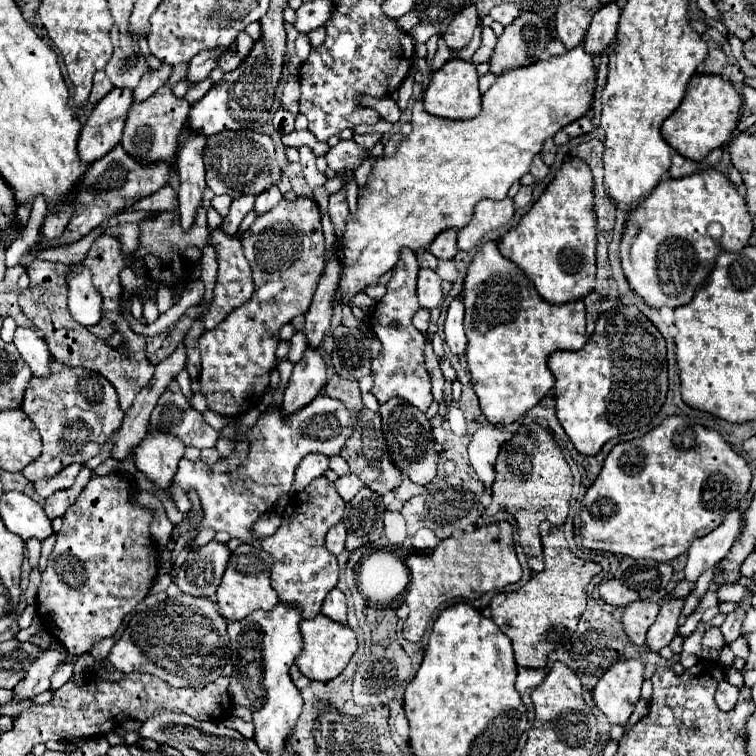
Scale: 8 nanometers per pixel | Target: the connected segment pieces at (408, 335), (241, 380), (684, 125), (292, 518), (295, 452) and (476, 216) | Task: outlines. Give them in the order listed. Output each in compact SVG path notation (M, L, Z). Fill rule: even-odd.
M403 248L401 258L395 264L393 276L387 284L385 298L381 302L377 302L377 306L369 314L371 328L377 334L377 338L381 340L381 352L371 362L371 372L375 376L371 394L379 400L379 404L385 404L389 398L397 396L397 398L413 404L421 412L427 412L427 408L433 402L431 376L429 376L429 372L425 368L425 360L423 360L423 348L429 342L429 338L425 334L417 332L417 328L411 322L413 314L419 310L419 302L417 302L417 294L415 294L417 272L419 272L419 266L417 266L415 252L411 252L409 248Z
M297 196L297 200L281 200L275 208L257 216L251 228L241 234L241 244L243 244L245 258L249 260L249 266L253 270L255 292L247 304L233 310L215 330L207 330L199 338L201 360L203 360L201 374L199 374L201 392L207 398L209 410L219 412L221 416L245 414L269 390L269 374L275 368L277 332L283 324L291 322L295 316L305 314L311 304L319 274L325 268L325 260L323 260L325 240L323 240L321 214L319 214L317 202L307 196Z
M695 74L689 80L681 106L661 124L661 136L681 156L699 162L711 150L723 146L729 140L737 126L741 104L741 96L737 94L731 82L715 74Z
M327 478L313 480L303 492L295 494L283 512L281 526L273 536L261 540L261 548L271 554L271 586L279 594L279 602L287 606L297 606L301 616L315 618L321 612L325 596L335 588L339 566L337 558L325 548L325 534L331 526L343 520L345 502L337 494L333 482Z
M317 396L309 406L301 408L289 418L281 418L281 410L271 410L259 416L257 424L245 434L243 442L235 444L229 458L219 460L215 466L207 466L201 460L191 462L183 458L175 484L185 492L197 490L205 510L205 518L199 530L213 528L217 532L229 532L231 538L255 542L251 526L267 510L271 510L281 494L287 494L287 478L293 480L293 472L303 456L309 452L335 456L345 440L357 426L357 410L345 408L339 400L329 396Z
M505 198L501 202L495 200L481 200L473 208L473 216L469 226L459 230L457 246L461 250L471 250L477 246L477 242L491 230L505 226L515 216L515 204L513 198Z

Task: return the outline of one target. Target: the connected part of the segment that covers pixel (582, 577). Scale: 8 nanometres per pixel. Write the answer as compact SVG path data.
M549 522L541 524L541 542L543 542L545 570L533 574L531 580L523 588L519 588L517 592L505 594L505 600L503 600L503 592L495 594L493 600L491 600L491 618L497 622L501 632L507 634L509 640L513 642L513 652L515 652L517 666L525 666L525 668L545 668L549 654L557 646L563 646L563 644L567 644L573 638L573 634L577 630L577 622L579 622L579 618L581 618L581 614L585 610L587 584L591 582L591 578L595 578L601 572L601 566L597 562L583 562L583 560L579 560L569 550L561 528L557 528L557 526L549 524Z

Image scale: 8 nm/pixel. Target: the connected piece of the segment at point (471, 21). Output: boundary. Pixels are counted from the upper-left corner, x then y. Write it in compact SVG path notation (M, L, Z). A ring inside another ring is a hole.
M467 6L459 16L453 18L447 32L443 34L443 40L451 50L461 50L471 42L471 36L477 24L479 24L479 16L475 6Z

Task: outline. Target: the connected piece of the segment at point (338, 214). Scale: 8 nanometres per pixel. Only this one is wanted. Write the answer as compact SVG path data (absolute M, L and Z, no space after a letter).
M339 190L339 192L329 196L329 214L331 214L331 220L335 224L335 236L339 236L345 230L345 220L349 216L345 190Z

